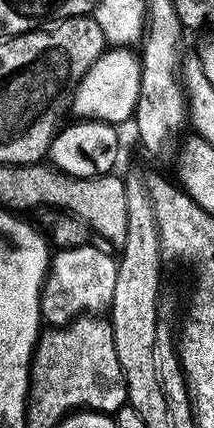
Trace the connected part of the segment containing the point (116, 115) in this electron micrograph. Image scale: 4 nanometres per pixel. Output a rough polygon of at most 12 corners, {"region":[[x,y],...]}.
{"region":[[130,48],[100,57],[74,86],[84,121],[123,127],[139,107],[143,62]]}

